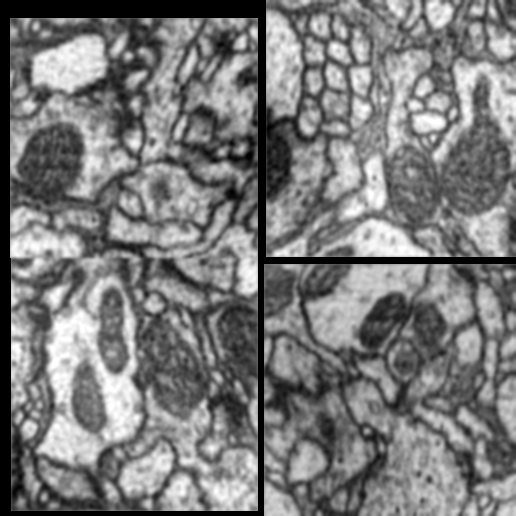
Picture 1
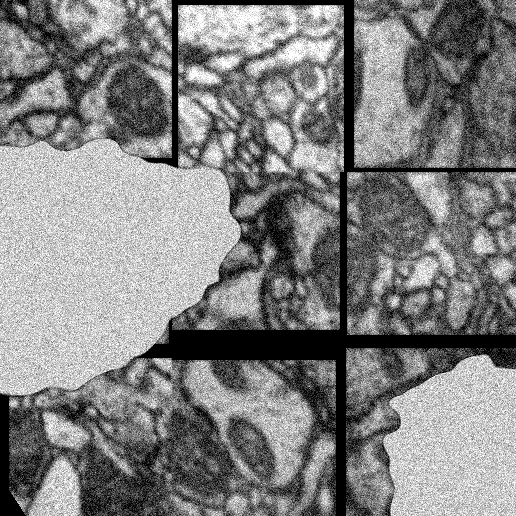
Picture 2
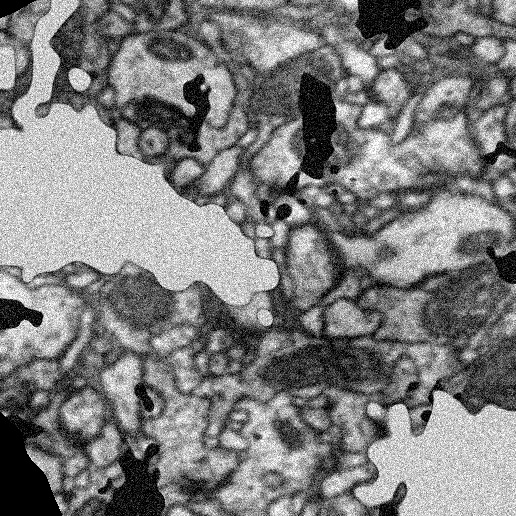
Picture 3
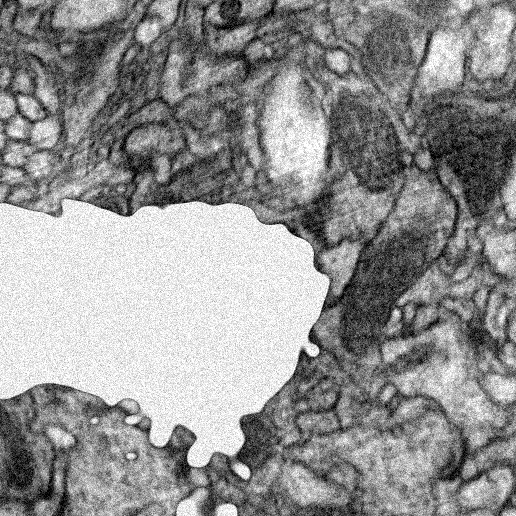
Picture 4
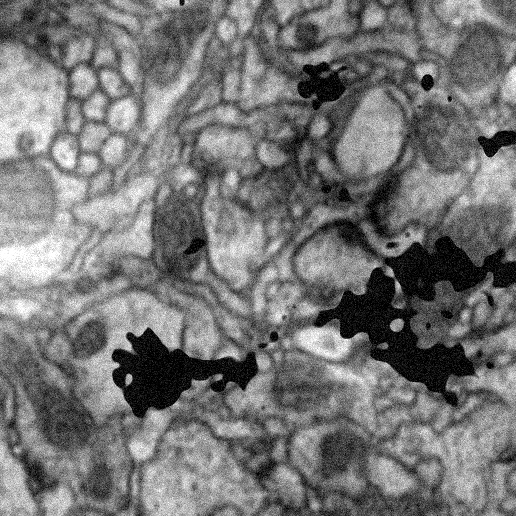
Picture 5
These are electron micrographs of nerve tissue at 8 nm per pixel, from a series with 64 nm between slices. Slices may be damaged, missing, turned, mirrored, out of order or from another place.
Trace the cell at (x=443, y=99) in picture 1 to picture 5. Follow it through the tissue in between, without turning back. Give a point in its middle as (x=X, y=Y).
(x=216, y=149)

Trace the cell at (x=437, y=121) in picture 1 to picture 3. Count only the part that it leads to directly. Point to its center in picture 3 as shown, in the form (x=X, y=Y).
(x=355, y=62)

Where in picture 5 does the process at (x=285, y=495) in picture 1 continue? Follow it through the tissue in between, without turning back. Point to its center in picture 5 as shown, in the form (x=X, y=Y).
(x=5, y=489)

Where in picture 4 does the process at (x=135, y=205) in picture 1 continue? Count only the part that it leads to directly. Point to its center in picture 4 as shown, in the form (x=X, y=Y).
(x=344, y=475)

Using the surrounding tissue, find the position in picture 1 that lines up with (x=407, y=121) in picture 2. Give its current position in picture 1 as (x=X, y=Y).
(x=357, y=251)

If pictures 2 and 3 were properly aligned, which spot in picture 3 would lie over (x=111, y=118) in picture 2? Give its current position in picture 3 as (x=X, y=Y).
(x=160, y=337)

